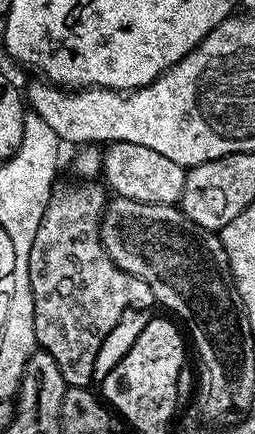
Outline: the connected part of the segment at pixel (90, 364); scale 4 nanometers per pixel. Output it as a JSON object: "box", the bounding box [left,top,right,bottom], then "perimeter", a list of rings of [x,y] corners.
{"box":[29,182,154,388],"perimeter":[[[97,182],[58,183],[54,187],[49,204],[45,207],[39,230],[35,230],[35,242],[31,242],[29,255],[29,285],[33,295],[33,325],[37,348],[55,358],[59,374],[71,388],[89,388],[97,372],[97,359],[105,339],[117,328],[128,308],[154,307],[151,286],[139,277],[127,274],[115,262],[111,262],[101,245],[101,216],[107,203],[106,189]]]}

